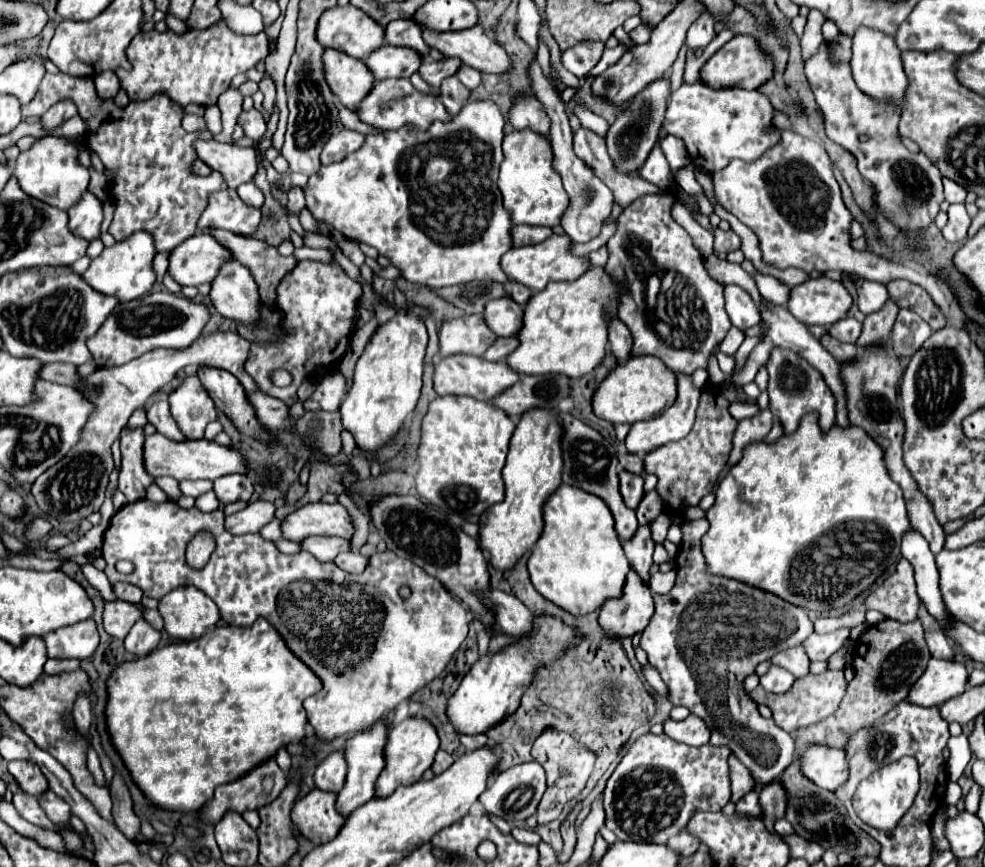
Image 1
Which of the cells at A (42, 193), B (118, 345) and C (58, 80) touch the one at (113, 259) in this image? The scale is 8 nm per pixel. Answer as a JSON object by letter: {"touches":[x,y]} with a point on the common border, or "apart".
{"A":"apart","B":{"touches":[134,299]},"C":{"touches":[149,234]}}

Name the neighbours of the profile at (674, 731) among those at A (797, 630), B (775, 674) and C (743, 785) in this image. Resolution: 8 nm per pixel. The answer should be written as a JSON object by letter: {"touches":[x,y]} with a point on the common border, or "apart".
{"A":{"touches":[704,723]},"B":"apart","C":"apart"}

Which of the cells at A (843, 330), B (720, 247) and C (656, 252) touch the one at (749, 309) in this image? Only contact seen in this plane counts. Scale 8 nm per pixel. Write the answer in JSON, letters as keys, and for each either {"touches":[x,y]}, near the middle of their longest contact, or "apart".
{"A":"apart","B":"apart","C":{"touches":[725,309]}}

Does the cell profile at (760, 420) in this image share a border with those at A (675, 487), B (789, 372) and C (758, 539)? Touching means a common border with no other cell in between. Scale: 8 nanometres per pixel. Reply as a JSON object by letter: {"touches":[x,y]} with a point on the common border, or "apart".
{"A":{"touches":[732,444]},"B":{"touches":[772,413]},"C":{"touches":[743,452]}}

